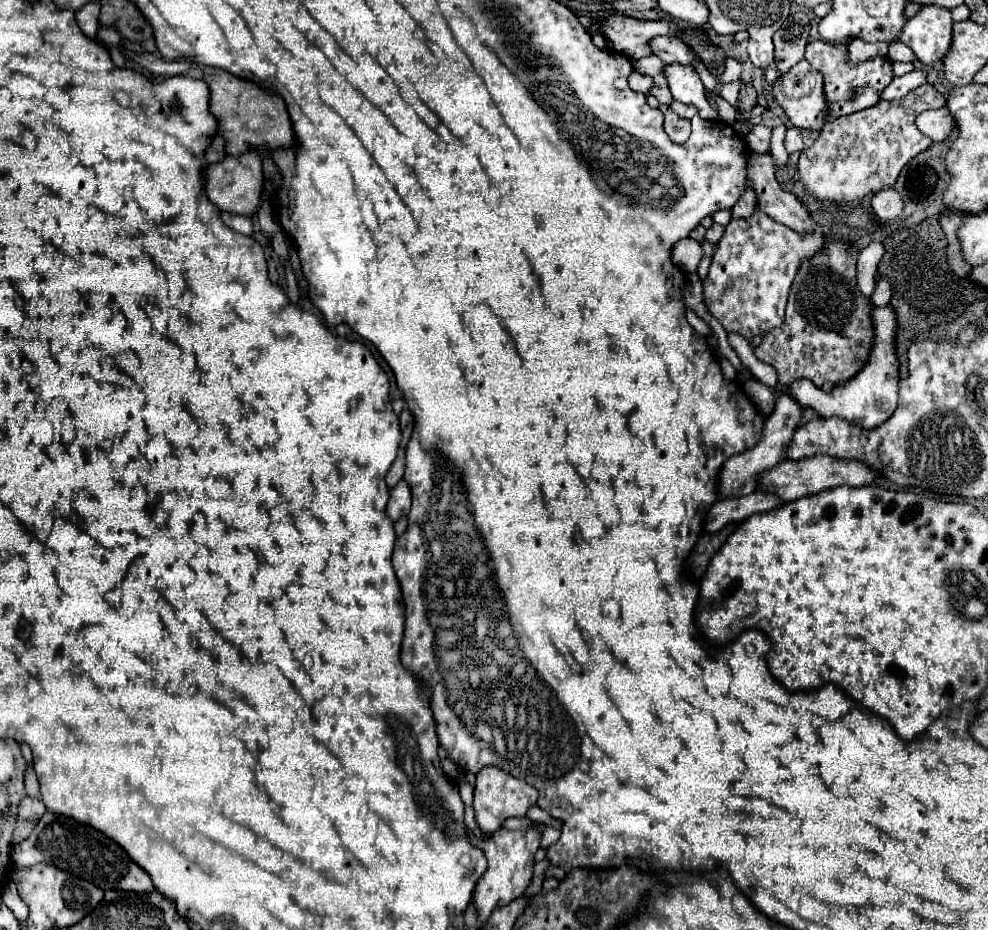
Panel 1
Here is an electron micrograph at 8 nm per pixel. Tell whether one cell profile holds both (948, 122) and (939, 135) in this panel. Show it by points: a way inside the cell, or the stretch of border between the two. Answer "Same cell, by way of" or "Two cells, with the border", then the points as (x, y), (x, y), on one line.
Same cell, by way of (941, 128)

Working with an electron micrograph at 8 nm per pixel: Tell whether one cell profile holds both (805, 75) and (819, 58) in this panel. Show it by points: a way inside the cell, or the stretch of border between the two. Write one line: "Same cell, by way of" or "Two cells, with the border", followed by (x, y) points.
Two cells, with the border (805, 58), (823, 76), (824, 93), (828, 100), (829, 120)

